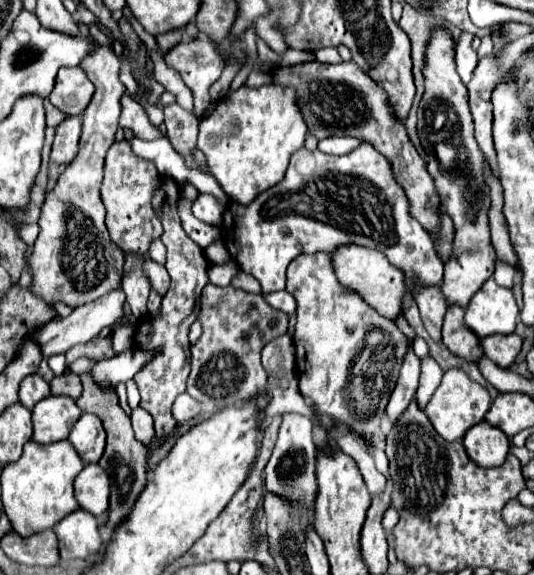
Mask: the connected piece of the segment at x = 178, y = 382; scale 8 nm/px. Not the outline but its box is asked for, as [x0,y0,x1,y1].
[135,176,209,438]

